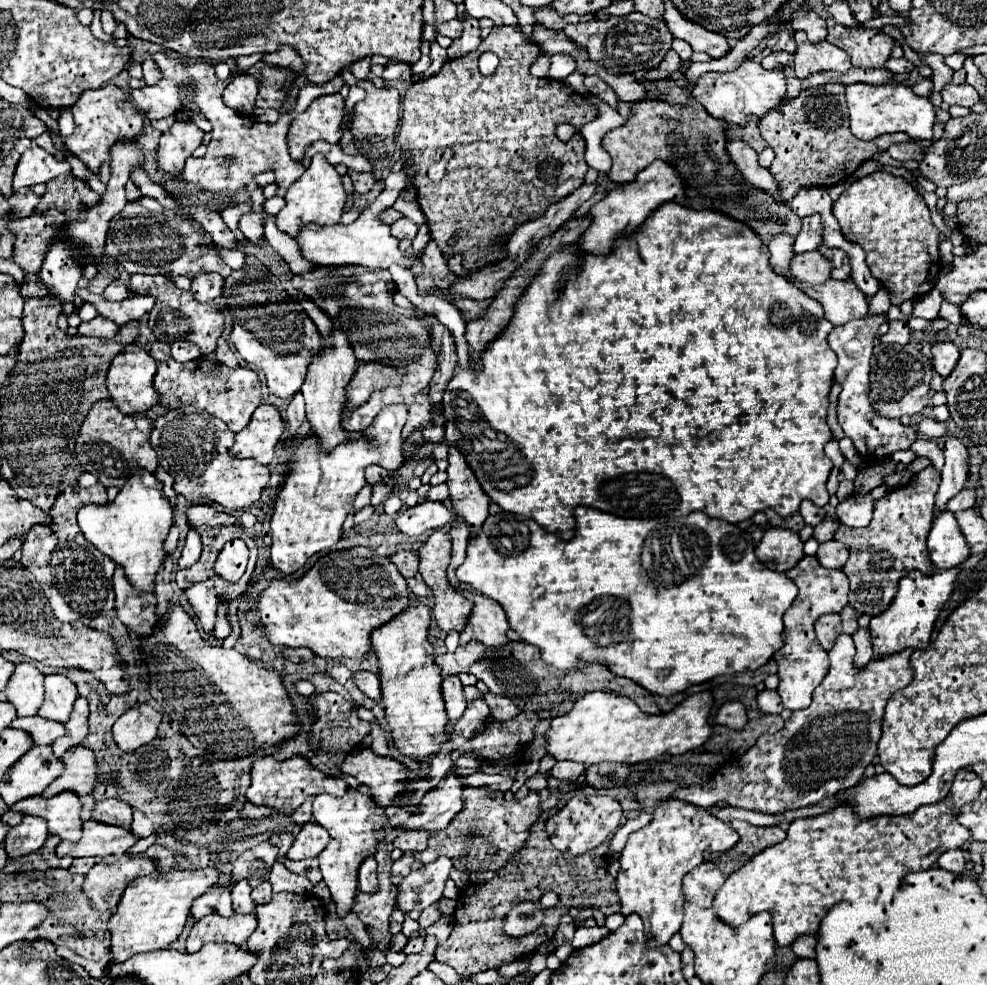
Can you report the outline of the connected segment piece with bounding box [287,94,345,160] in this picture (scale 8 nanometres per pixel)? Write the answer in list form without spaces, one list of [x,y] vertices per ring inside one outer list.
[[[327,94],[313,100],[313,104],[303,114],[299,114],[289,126],[287,144],[291,158],[301,160],[305,146],[315,140],[337,144],[341,138],[339,124],[343,120],[343,112],[345,100],[341,94]]]

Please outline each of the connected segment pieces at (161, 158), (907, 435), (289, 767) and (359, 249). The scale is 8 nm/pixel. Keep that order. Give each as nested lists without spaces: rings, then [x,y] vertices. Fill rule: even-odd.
[[[175,122],[175,126],[161,134],[161,142],[157,148],[157,166],[161,172],[177,178],[183,170],[185,160],[193,154],[193,150],[201,144],[203,130],[199,130],[193,122]]]
[[[885,314],[867,316],[863,320],[851,320],[847,324],[835,326],[829,334],[829,346],[837,354],[839,364],[835,368],[833,380],[841,386],[839,402],[837,402],[837,416],[839,424],[847,438],[853,440],[857,452],[863,458],[885,458],[891,452],[907,450],[915,440],[915,430],[911,426],[903,426],[899,420],[879,418],[871,414],[871,402],[867,402],[867,382],[869,382],[869,360],[873,352],[873,342],[877,338],[879,326],[887,322]]]
[[[263,756],[263,758],[253,762],[251,786],[247,790],[247,800],[253,802],[253,804],[275,808],[275,810],[293,812],[295,808],[299,808],[305,802],[307,796],[321,794],[321,792],[337,794],[341,788],[343,786],[337,782],[337,778],[331,778],[325,772],[321,772],[319,768],[315,768],[309,762],[309,758],[291,756],[291,758],[283,760],[283,762],[277,762],[273,756]]]
[[[389,172],[385,176],[385,190],[379,194],[379,198],[353,222],[353,224],[333,224],[333,226],[317,226],[317,224],[305,224],[299,228],[295,242],[299,246],[299,252],[305,260],[317,264],[317,266],[343,266],[343,264],[359,264],[369,270],[381,270],[389,268],[391,264],[403,264],[411,266],[413,260],[401,254],[399,240],[391,236],[389,226],[379,222],[379,212],[385,208],[391,208],[397,200],[397,194],[401,188],[407,186],[407,176],[403,172]]]

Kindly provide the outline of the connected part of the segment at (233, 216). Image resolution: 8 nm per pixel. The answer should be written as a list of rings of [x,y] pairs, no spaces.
[[[248,199],[244,203],[240,203],[237,206],[229,207],[220,212],[221,217],[225,224],[231,229],[234,233],[236,233],[237,241],[243,242],[244,236],[238,229],[238,221],[242,215],[247,214],[252,209],[252,200]]]

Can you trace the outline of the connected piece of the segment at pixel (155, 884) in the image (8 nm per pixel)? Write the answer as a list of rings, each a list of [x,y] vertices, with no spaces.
[[[205,868],[195,872],[165,872],[155,876],[137,878],[123,892],[115,914],[109,920],[111,932],[111,964],[123,962],[135,954],[153,952],[159,948],[169,948],[171,942],[179,938],[183,926],[189,918],[191,904],[195,898],[205,894],[217,884],[217,870]]]

